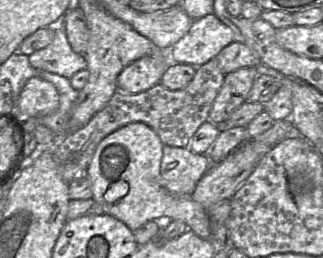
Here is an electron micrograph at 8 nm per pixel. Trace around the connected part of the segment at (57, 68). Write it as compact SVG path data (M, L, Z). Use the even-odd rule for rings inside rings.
M63 17L48 27L54 30L54 38L47 47L28 56L31 66L68 79L78 71L86 69L85 57L74 52L68 42Z

